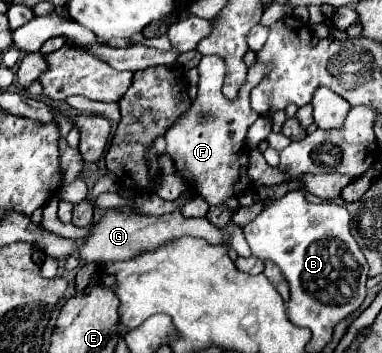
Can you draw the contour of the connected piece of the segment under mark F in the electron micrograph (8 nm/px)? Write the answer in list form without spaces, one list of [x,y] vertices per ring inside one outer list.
[[[202,57],[198,65],[198,97],[190,111],[184,113],[166,133],[168,153],[174,159],[178,175],[186,177],[192,189],[196,189],[210,205],[222,205],[228,197],[240,195],[250,185],[250,179],[244,179],[242,175],[242,171],[248,167],[244,139],[250,125],[258,119],[258,113],[250,107],[250,94],[268,73],[262,63],[251,66],[238,97],[232,101],[222,95],[222,81],[226,73],[224,67],[226,65],[220,57]]]

